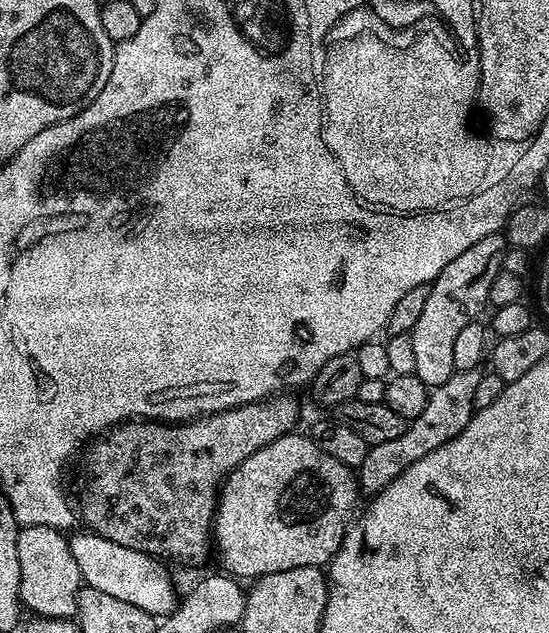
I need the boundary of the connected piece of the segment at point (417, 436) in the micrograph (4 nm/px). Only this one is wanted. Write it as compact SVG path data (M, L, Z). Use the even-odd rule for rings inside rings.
M480 367L455 371L450 377L450 381L446 381L446 385L431 388L426 401L426 409L422 409L422 413L418 413L418 417L411 420L410 426L402 433L402 437L394 437L394 441L382 441L369 446L366 461L362 461L362 465L358 469L359 490L363 494L365 491L365 496L368 497L377 495L407 467L414 465L414 461L426 457L426 453L430 453L434 449L446 445L446 441L458 437L458 433L462 433L462 429L466 429L466 425L476 411L474 392L476 392L478 381L482 381L484 374L485 372Z

